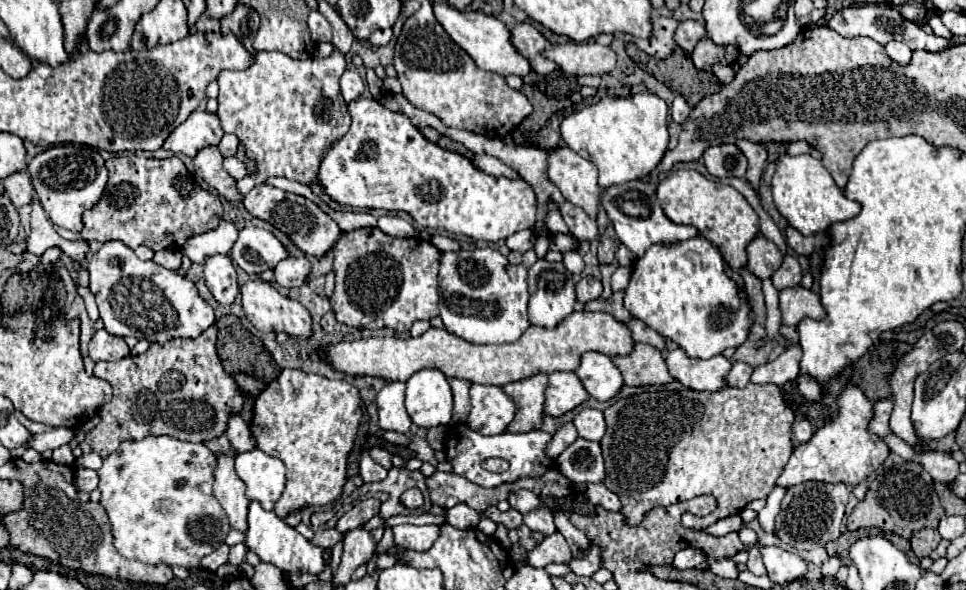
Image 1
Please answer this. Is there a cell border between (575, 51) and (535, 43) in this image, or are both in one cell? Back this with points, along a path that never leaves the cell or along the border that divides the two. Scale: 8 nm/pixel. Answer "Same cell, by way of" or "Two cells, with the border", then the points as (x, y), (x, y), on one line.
Two cells, with the border (552, 44), (551, 48), (544, 50), (542, 54), (548, 60), (551, 60), (552, 62), (555, 62), (557, 64), (557, 70)

